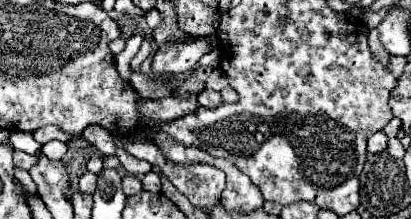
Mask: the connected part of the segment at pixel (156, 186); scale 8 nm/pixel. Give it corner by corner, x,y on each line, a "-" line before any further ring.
149,171
145,177
143,177
143,189
155,193
155,191
161,191
161,181
159,181
159,175

